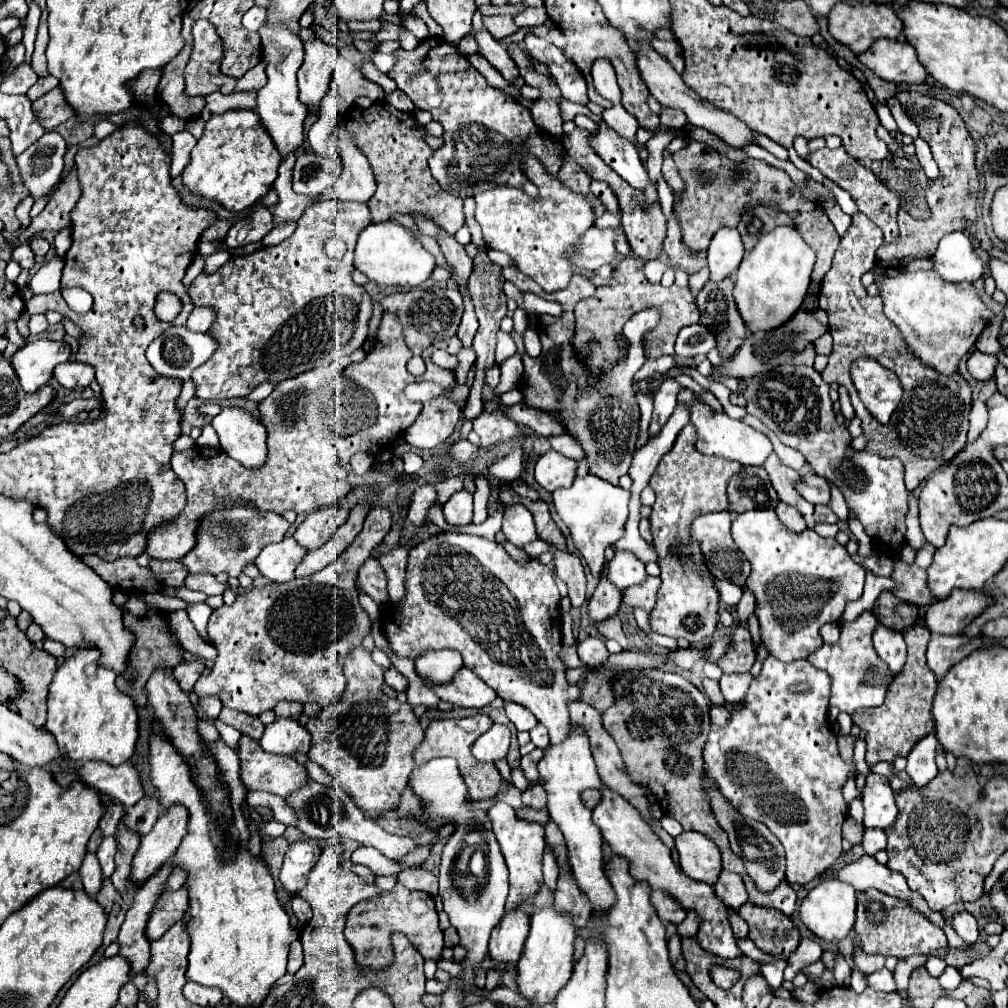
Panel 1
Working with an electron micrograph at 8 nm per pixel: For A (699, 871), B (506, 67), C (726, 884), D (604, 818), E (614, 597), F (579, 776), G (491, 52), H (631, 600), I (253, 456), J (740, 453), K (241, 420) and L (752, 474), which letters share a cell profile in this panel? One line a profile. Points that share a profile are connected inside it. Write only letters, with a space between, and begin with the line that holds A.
A
B G
C
D
E
F
H
I K
J
L

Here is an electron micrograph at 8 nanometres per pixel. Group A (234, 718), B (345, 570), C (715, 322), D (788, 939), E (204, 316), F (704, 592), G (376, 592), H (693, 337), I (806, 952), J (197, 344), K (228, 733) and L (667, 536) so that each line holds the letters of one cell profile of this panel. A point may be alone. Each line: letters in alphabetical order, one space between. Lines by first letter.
A
B
C
D
E
F L
G
H
I
J
K

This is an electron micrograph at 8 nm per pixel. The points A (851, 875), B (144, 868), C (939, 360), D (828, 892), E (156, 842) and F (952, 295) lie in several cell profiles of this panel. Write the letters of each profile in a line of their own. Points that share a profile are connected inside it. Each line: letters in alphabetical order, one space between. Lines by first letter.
A
B E
C F
D

